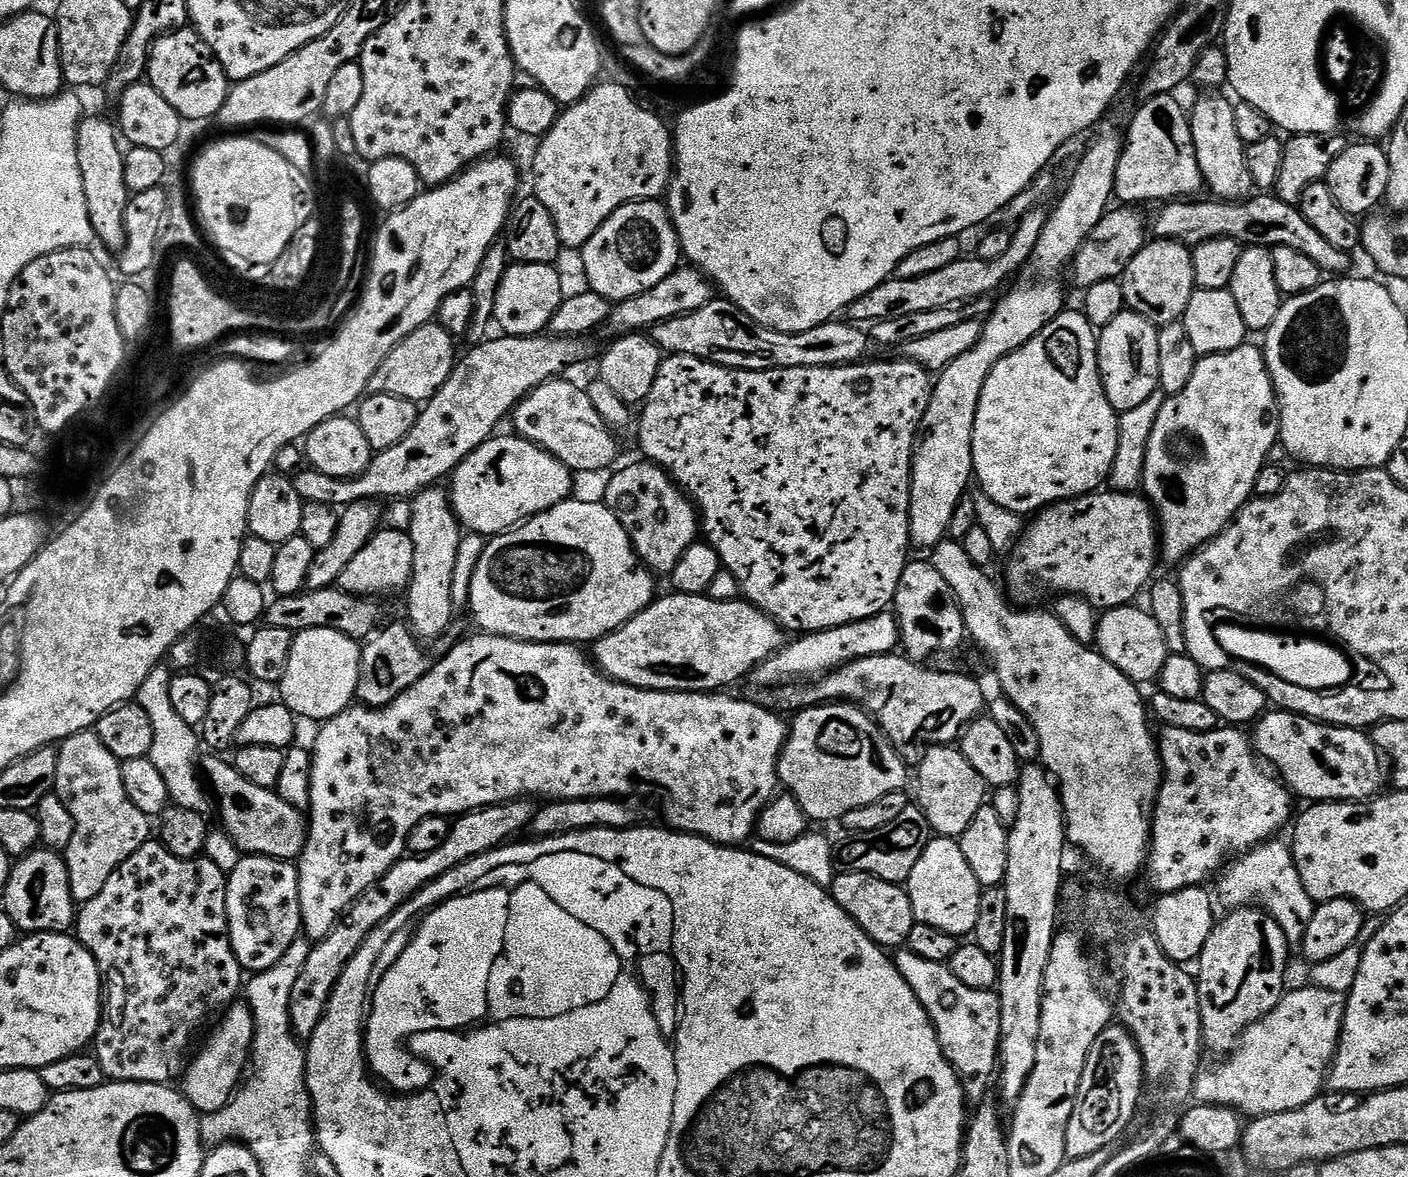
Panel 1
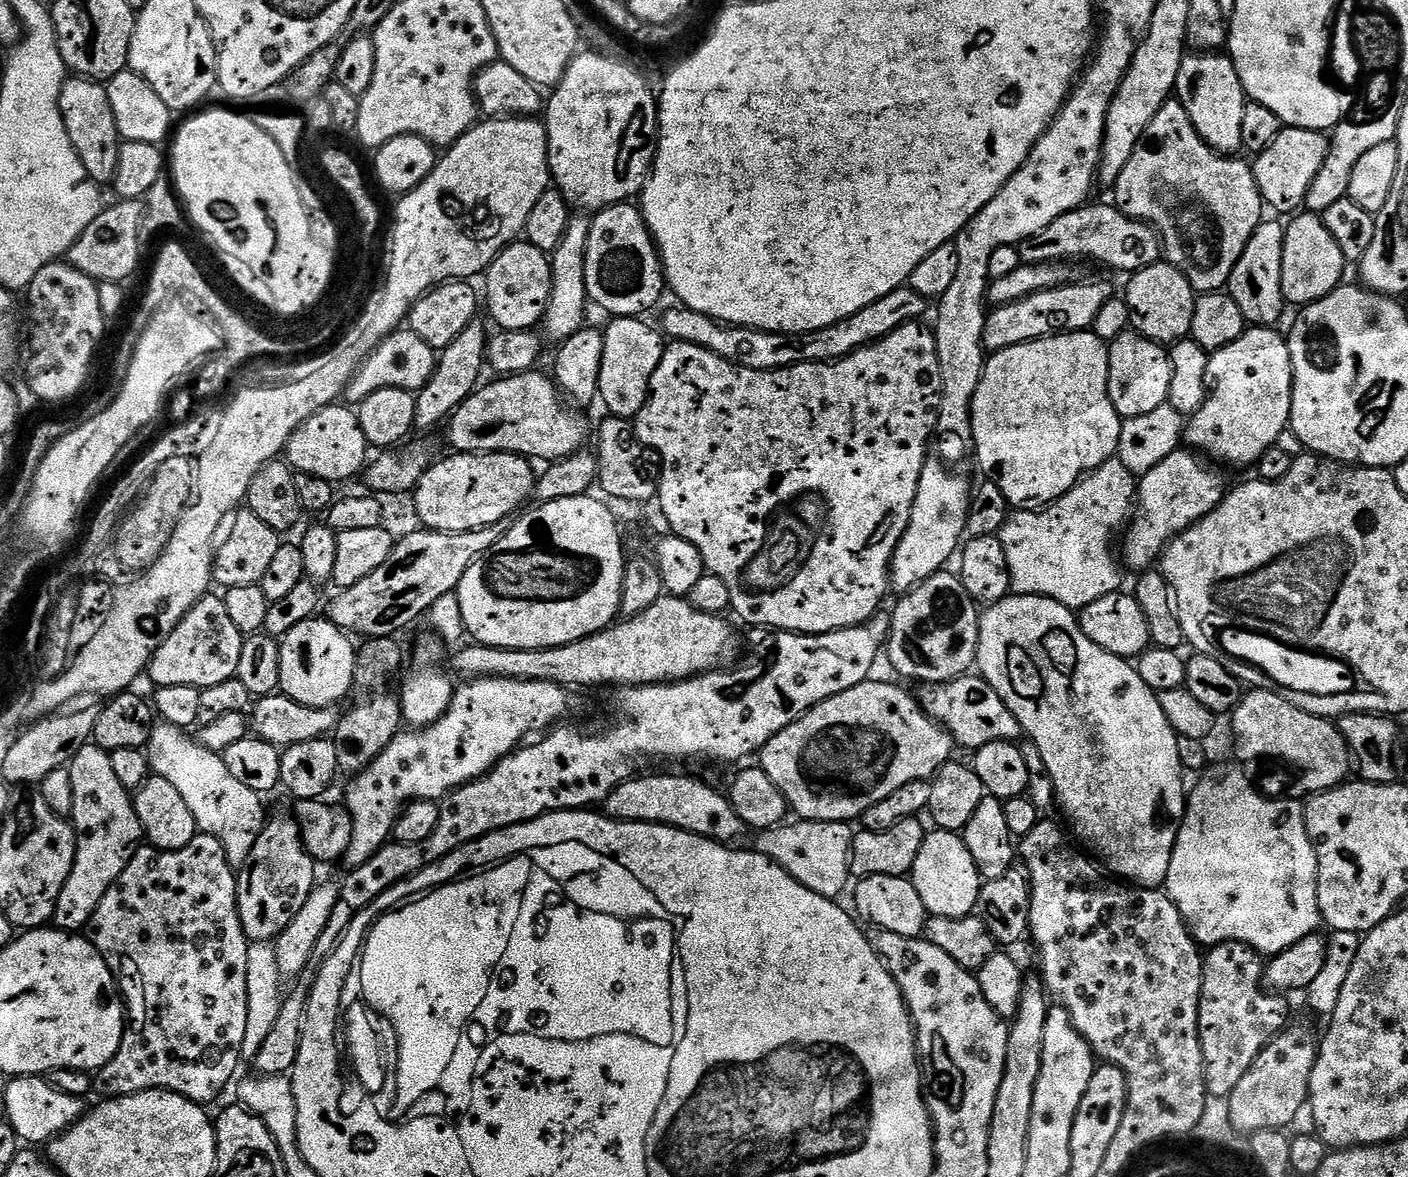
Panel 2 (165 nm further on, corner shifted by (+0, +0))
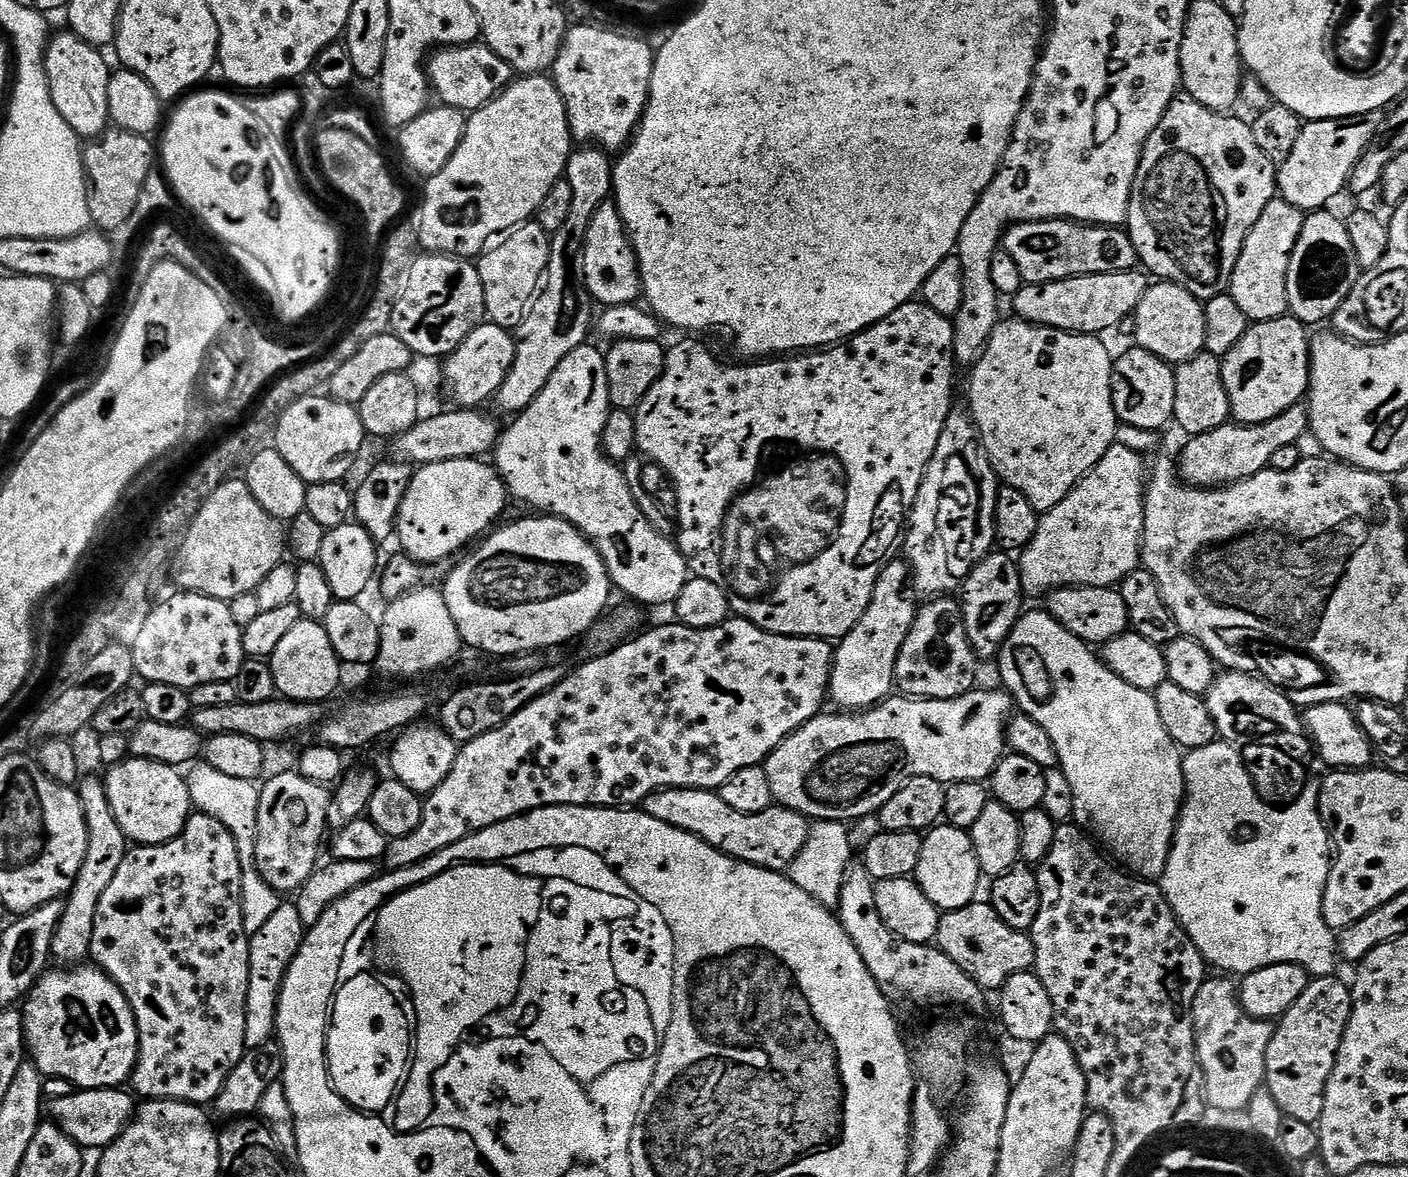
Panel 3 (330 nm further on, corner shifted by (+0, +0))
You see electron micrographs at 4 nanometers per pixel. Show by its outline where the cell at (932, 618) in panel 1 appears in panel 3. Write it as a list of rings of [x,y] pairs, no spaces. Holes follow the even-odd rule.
[[[932,598],[917,611],[914,626],[902,642],[896,663],[895,687],[905,696],[921,700],[949,700],[965,696],[976,684],[978,657],[964,625],[964,610],[956,598]]]

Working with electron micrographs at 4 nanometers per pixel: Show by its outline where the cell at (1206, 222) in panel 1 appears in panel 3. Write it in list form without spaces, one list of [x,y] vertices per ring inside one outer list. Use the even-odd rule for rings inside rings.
[[[1030,220],[1014,224],[1004,233],[1002,250],[1014,258],[1025,284],[1058,282],[1086,274],[1131,272],[1138,264],[1134,242],[1123,227],[1078,224],[1075,220]]]

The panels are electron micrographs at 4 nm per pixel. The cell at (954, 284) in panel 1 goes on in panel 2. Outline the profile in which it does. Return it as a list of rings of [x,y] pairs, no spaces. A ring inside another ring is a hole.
[[[905,286],[886,294],[886,298],[878,298],[878,302],[870,302],[870,306],[862,306],[862,310],[858,310],[858,314],[850,314],[850,318],[842,318],[837,324],[813,332],[763,332],[757,328],[742,328],[739,324],[723,323],[698,310],[690,310],[683,306],[675,307],[666,309],[660,316],[660,324],[658,323],[659,331],[669,341],[702,346],[732,364],[740,364],[750,370],[769,372],[775,368],[789,368],[795,364],[831,364],[833,360],[842,360],[850,353],[857,352],[860,348],[867,348],[873,342],[890,335],[894,329],[901,328],[909,322],[919,321],[926,307],[926,301],[915,290]]]

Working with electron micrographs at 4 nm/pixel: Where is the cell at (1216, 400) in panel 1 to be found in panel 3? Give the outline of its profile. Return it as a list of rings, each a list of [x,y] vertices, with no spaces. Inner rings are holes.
[[[1295,316],[1253,323],[1238,338],[1238,346],[1222,358],[1222,382],[1230,398],[1231,419],[1237,424],[1265,424],[1301,403],[1308,390],[1311,357],[1309,329]]]

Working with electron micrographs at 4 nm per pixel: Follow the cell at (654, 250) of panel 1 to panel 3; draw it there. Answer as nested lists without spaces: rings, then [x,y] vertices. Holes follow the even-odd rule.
[[[609,202],[598,206],[598,214],[586,230],[584,247],[584,284],[588,287],[593,301],[597,305],[613,308],[623,304],[634,304],[641,299],[640,267],[636,261],[636,252],[632,249],[632,240],[620,217],[615,203]]]

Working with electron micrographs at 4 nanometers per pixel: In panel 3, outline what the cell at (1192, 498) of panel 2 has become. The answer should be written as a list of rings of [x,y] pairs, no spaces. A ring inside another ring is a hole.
[[[1303,403],[1290,406],[1278,418],[1270,418],[1265,424],[1237,424],[1229,422],[1218,426],[1218,430],[1210,430],[1206,434],[1198,434],[1187,441],[1188,445],[1178,455],[1178,476],[1185,484],[1193,484],[1196,488],[1222,488],[1226,484],[1237,484],[1239,480],[1250,478],[1254,474],[1268,468],[1271,456],[1281,446],[1300,444],[1303,436],[1309,435],[1308,409]]]

